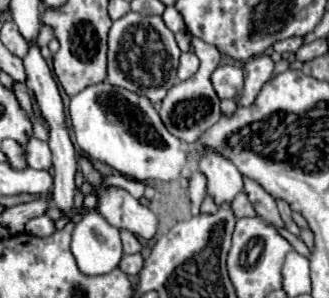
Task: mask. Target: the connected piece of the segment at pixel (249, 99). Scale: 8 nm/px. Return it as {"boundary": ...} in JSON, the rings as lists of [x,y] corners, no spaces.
{"boundary":[[[267,54],[255,56],[255,58],[251,58],[251,60],[245,62],[245,66],[243,66],[243,72],[245,72],[245,88],[243,88],[241,98],[237,100],[239,106],[251,106],[255,102],[255,98],[261,92],[263,84],[271,78],[273,66],[275,64],[273,64],[273,60]]]}

